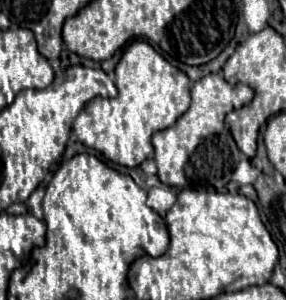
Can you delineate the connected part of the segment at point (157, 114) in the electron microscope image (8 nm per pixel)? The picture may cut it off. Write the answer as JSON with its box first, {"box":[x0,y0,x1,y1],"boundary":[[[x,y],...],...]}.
{"box":[74,40,190,168],"boundary":[[[134,40],[116,64],[116,98],[92,98],[76,116],[74,132],[82,144],[100,152],[106,160],[136,168],[154,154],[150,136],[172,126],[190,106],[188,76],[162,58],[146,40]]]}

